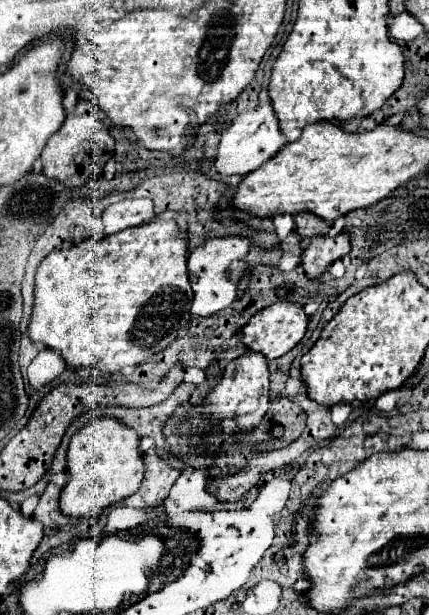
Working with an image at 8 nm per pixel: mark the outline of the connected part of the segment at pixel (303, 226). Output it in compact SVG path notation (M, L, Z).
M298 213L296 217L294 217L294 223L296 223L296 233L300 235L300 237L316 237L316 235L326 235L328 233L328 229L330 229L330 225L326 225L326 221L322 221L322 219L318 219L316 215L310 215L310 213Z

